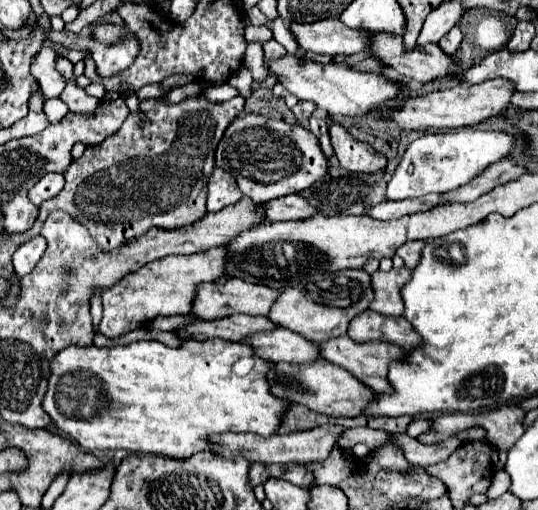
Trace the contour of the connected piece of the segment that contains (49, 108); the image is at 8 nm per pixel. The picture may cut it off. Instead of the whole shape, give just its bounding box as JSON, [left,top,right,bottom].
[44,97,68,123]

